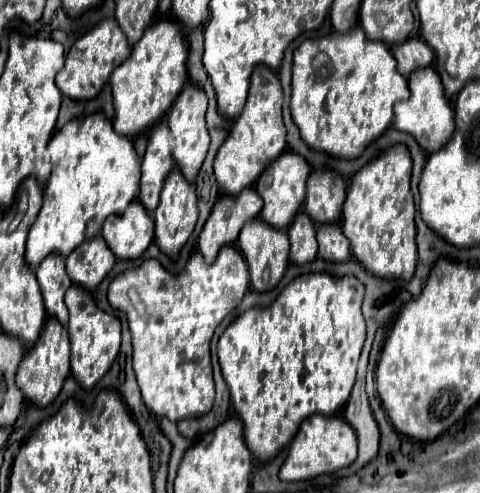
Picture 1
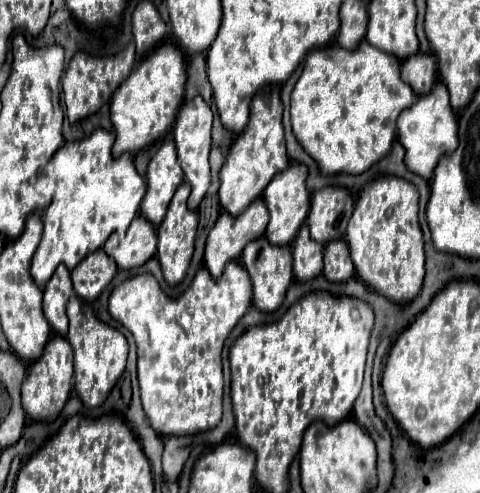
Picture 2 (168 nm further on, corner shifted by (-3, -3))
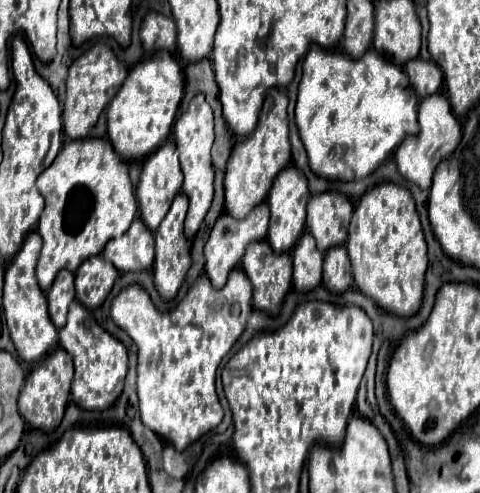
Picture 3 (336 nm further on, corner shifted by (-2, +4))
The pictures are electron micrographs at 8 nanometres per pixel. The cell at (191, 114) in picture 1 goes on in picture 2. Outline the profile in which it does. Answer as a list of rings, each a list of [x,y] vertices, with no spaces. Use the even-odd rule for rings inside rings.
[[[196,96],[190,102],[184,102],[178,118],[176,118],[176,126],[174,126],[174,142],[176,142],[176,152],[178,152],[178,162],[184,170],[184,180],[190,184],[192,192],[188,198],[188,208],[190,210],[198,210],[208,186],[210,186],[210,164],[208,164],[208,154],[212,148],[212,110],[210,106],[202,100],[202,96]]]

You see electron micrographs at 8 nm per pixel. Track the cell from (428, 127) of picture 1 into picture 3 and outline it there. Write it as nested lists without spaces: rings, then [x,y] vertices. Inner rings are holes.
[[[435,93],[431,97],[421,99],[417,117],[419,117],[419,133],[405,137],[405,141],[397,147],[395,161],[397,161],[399,173],[409,183],[419,185],[421,189],[429,189],[431,181],[433,181],[435,167],[443,159],[447,159],[455,151],[455,147],[459,145],[459,141],[461,141],[461,125],[455,119],[455,115],[451,111],[451,105],[449,105],[449,101],[447,101],[447,97],[443,93]]]

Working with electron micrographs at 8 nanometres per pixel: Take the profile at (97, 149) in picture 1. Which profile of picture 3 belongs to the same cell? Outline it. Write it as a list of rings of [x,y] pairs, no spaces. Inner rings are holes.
[[[99,137],[65,141],[63,149],[59,151],[59,157],[51,163],[51,167],[47,167],[37,177],[36,185],[43,197],[43,211],[39,213],[39,221],[35,225],[39,235],[43,237],[43,249],[39,253],[35,275],[41,289],[47,291],[59,269],[71,269],[75,273],[75,269],[87,257],[91,257],[93,253],[101,253],[103,245],[111,237],[115,237],[115,233],[125,233],[137,215],[137,201],[135,201],[133,183],[129,179],[127,161],[123,161],[121,157],[115,157],[111,143]]]

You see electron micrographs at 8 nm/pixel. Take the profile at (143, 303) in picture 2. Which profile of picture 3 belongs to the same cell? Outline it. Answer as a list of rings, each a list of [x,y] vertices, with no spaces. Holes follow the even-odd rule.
[[[235,267],[225,287],[213,289],[207,275],[201,275],[195,285],[189,289],[185,299],[173,311],[159,311],[149,293],[141,285],[129,285],[111,303],[111,319],[135,341],[139,353],[137,365],[137,395],[139,395],[139,413],[143,425],[159,433],[159,437],[171,441],[175,449],[183,451],[205,431],[217,427],[223,419],[223,407],[215,393],[215,375],[221,359],[229,353],[231,345],[243,333],[247,317],[251,313],[251,281],[243,269]]]

